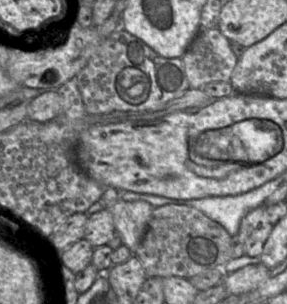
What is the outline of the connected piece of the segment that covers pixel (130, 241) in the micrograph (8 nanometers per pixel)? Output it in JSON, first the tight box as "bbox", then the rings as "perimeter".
{"bbox":[107,199,155,255],"perimeter":[[[118,199],[107,208],[113,215],[115,229],[119,232],[122,243],[134,255],[144,237],[155,207],[142,200],[129,202]]]}

